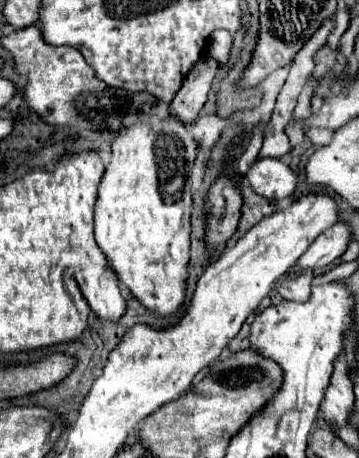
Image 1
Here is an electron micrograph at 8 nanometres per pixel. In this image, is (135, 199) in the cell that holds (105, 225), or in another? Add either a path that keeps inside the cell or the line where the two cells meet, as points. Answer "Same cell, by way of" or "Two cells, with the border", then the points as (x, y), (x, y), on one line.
Same cell, by way of (101, 212)

